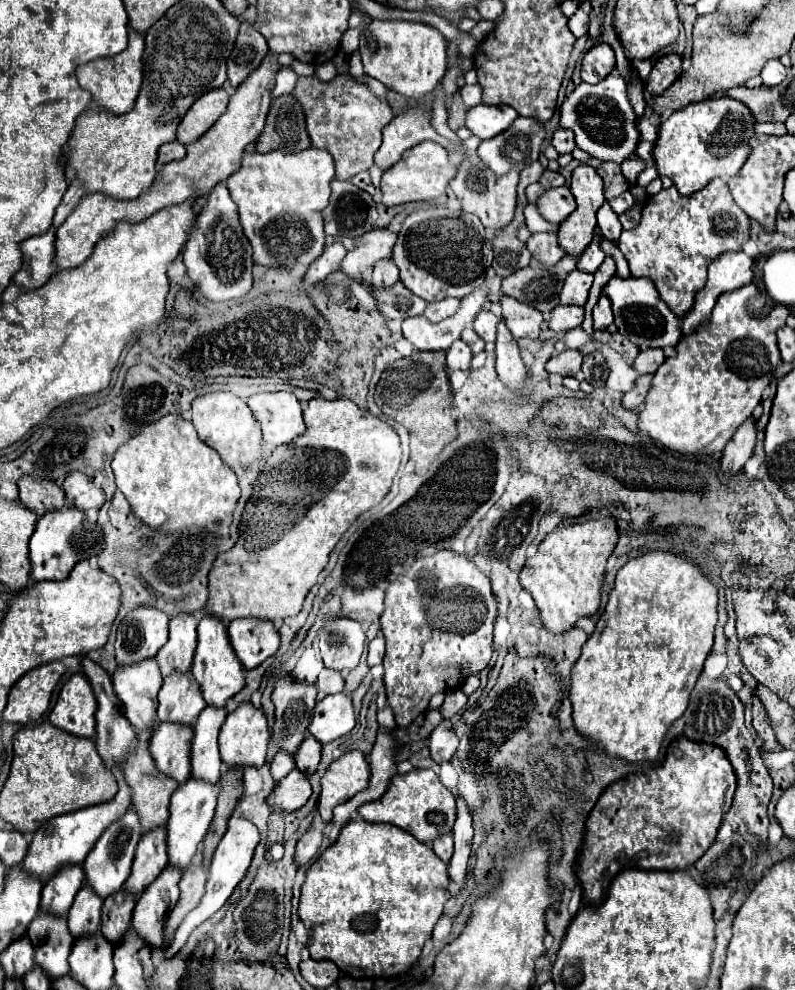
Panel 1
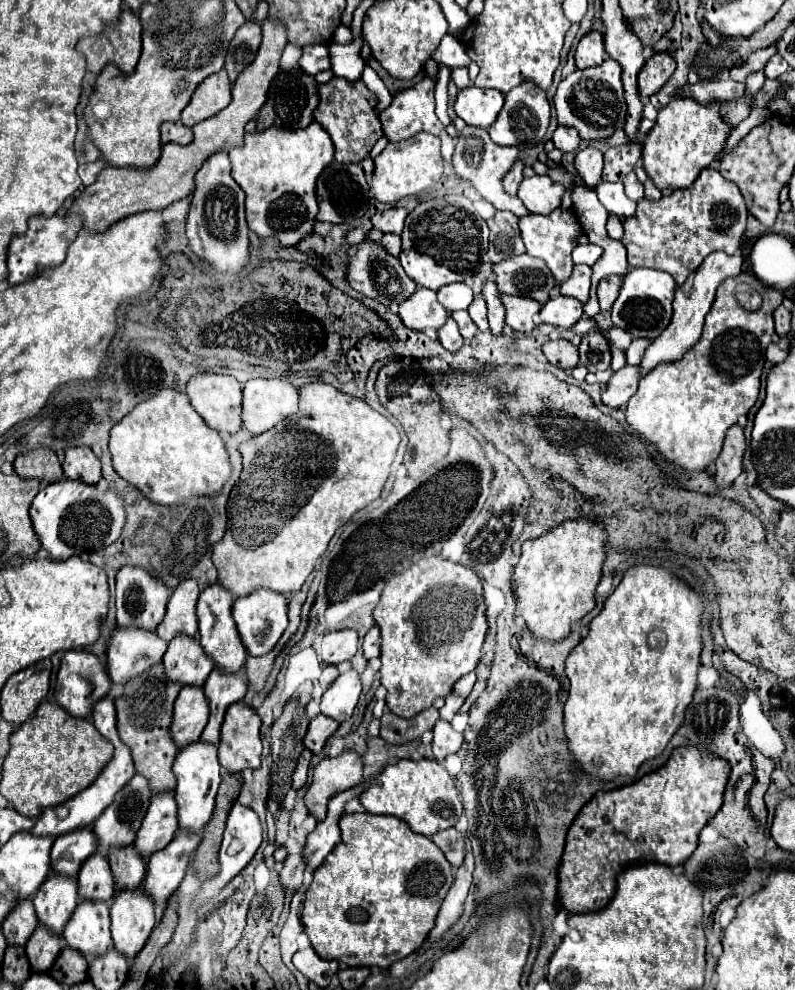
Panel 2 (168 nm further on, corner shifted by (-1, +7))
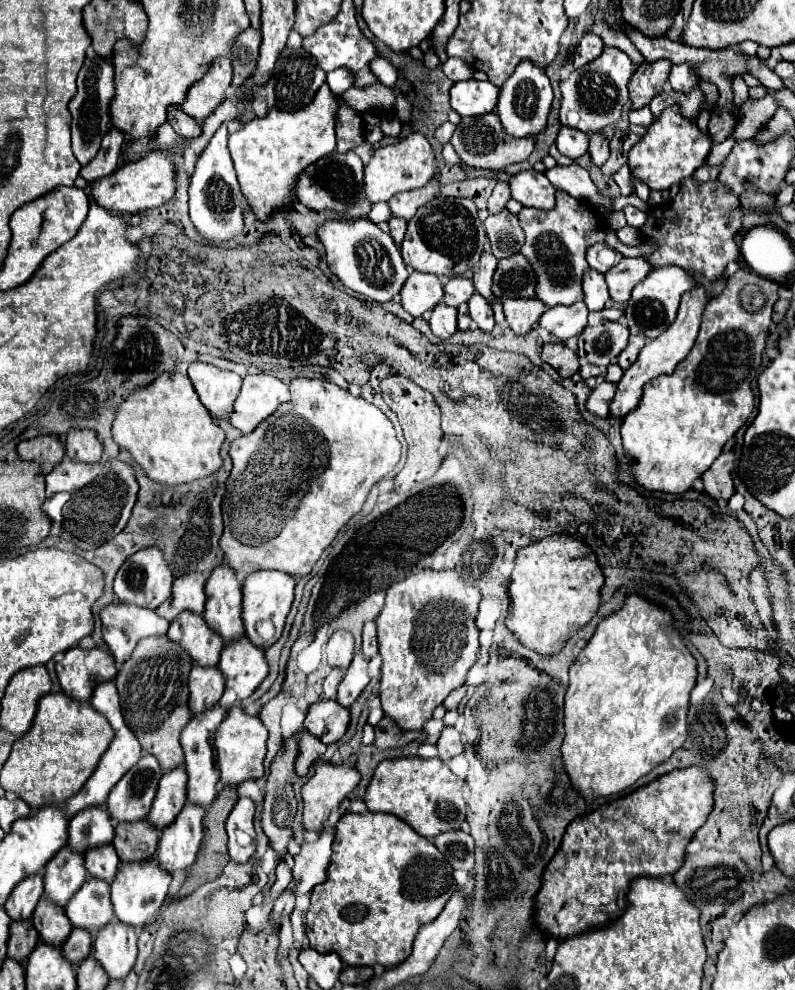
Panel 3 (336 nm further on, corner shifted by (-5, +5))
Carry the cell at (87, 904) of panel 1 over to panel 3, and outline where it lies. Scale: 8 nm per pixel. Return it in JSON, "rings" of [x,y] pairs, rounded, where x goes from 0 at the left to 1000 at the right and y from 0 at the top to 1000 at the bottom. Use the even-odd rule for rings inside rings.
{"rings":[[[121,855],[121,859],[111,859],[111,863],[106,863],[106,873],[118,887],[141,891],[148,881],[151,867],[143,855]]]}

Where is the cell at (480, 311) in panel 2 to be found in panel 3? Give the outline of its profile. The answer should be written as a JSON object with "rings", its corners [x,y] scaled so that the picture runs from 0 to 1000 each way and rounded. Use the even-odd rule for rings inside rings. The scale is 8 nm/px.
{"rings":[[[601,295],[589,303],[589,311],[591,311],[591,319],[594,323],[601,327],[604,333],[616,335],[621,331],[621,315],[616,311],[616,307],[611,305],[609,299],[604,299]]]}

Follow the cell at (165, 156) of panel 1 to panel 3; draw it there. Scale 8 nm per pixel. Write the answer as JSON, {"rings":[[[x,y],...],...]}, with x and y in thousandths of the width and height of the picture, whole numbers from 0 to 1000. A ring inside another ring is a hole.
{"rings":[[[226,107],[211,109],[211,123],[219,127],[221,135],[226,135],[226,137],[247,139],[254,135],[254,125],[247,123],[247,119],[236,119],[236,115],[231,115]]]}

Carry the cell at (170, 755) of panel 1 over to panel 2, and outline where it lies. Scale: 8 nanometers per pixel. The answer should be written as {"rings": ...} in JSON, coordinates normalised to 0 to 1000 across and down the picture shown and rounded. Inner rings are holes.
{"rings":[[[231,695],[226,697],[219,709],[219,723],[214,731],[214,743],[219,752],[231,756],[231,752],[244,752],[252,747],[252,741],[262,729],[262,709],[254,695]]]}

